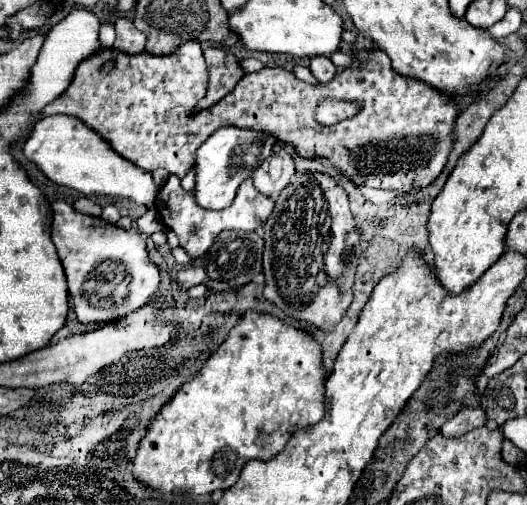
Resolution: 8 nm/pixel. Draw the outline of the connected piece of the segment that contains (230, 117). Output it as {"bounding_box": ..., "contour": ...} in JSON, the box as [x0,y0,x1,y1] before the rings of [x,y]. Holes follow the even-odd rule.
{"bounding_box":[32,42,456,192],"contour":[[[186,42],[176,52],[166,54],[166,56],[152,56],[148,52],[142,52],[138,56],[128,56],[114,48],[102,48],[94,52],[92,56],[88,56],[88,60],[80,62],[66,92],[54,102],[50,102],[36,118],[32,118],[32,126],[50,114],[76,116],[86,126],[96,130],[106,142],[110,142],[110,146],[120,156],[124,156],[138,168],[146,172],[154,172],[162,168],[180,178],[184,178],[186,172],[194,166],[196,150],[200,148],[200,144],[204,144],[206,138],[214,134],[218,128],[238,126],[238,128],[250,128],[250,130],[266,130],[274,134],[276,138],[280,138],[282,142],[294,144],[300,156],[330,160],[332,166],[344,172],[354,184],[362,184],[368,188],[396,190],[396,192],[416,192],[428,186],[432,180],[436,180],[436,176],[446,164],[446,158],[452,146],[456,104],[446,100],[442,94],[438,94],[424,82],[410,80],[410,78],[396,74],[390,66],[390,58],[382,50],[370,52],[364,64],[338,72],[330,84],[310,86],[298,80],[296,76],[292,76],[292,72],[284,68],[262,68],[258,72],[250,72],[216,106],[210,106],[208,110],[192,114],[198,100],[202,100],[206,94],[206,80],[208,80],[208,74],[206,74],[206,62],[204,62],[200,42]],[[106,60],[114,60],[116,68],[110,74],[100,76],[100,66]],[[326,98],[360,100],[362,110],[334,126],[320,126],[314,114],[316,114],[318,102]]]}

